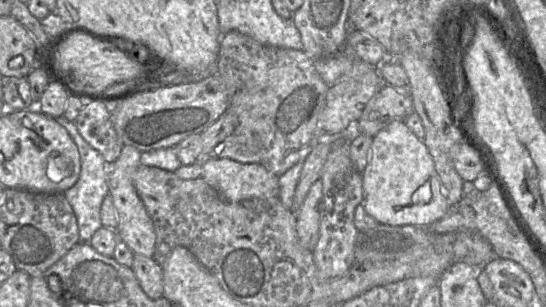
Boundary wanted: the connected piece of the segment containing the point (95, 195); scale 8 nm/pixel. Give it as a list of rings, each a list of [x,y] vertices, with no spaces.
[[[64,117],[56,118],[56,120],[67,130],[79,151],[81,162],[79,178],[77,182],[71,188],[63,192],[63,194],[76,216],[80,243],[89,244],[93,234],[102,227],[100,209],[103,199],[109,194],[108,171],[111,165],[108,165],[104,161],[103,156],[83,139],[74,122],[67,121]]]

